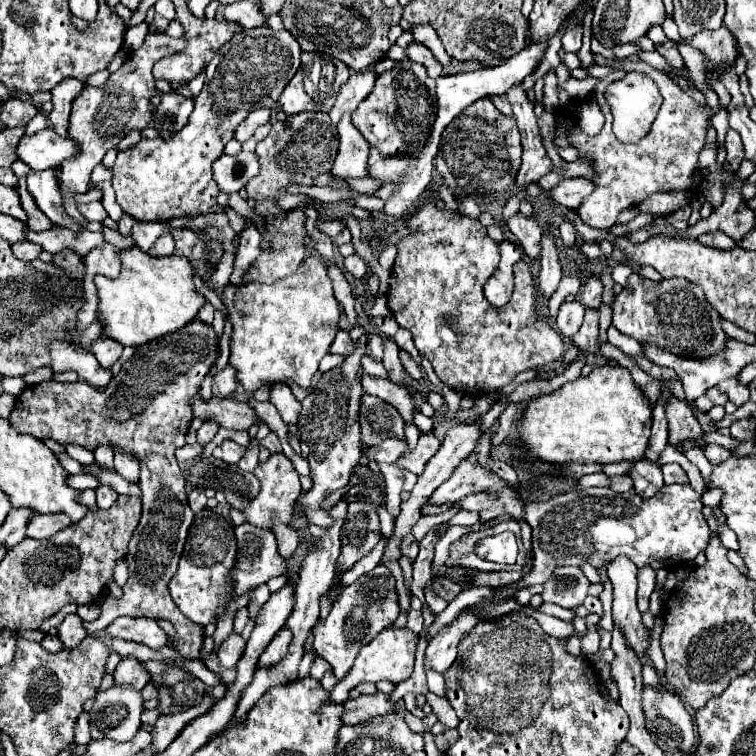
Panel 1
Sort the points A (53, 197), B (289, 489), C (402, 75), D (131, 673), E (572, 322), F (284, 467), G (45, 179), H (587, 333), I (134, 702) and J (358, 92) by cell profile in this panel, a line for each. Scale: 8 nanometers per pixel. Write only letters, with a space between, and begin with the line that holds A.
A G
B F
C
D
E
H
I
J

